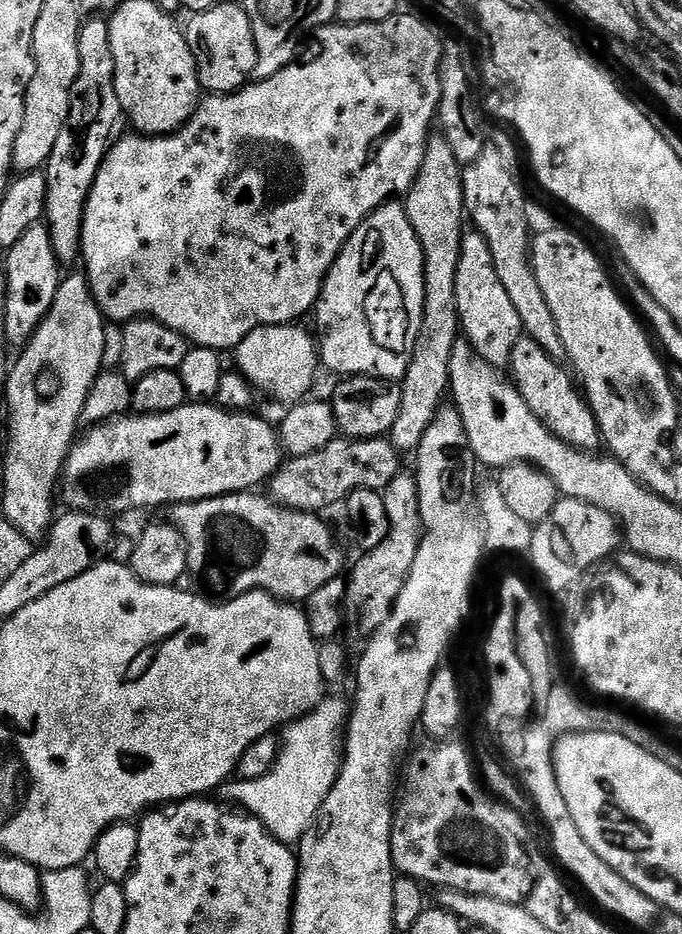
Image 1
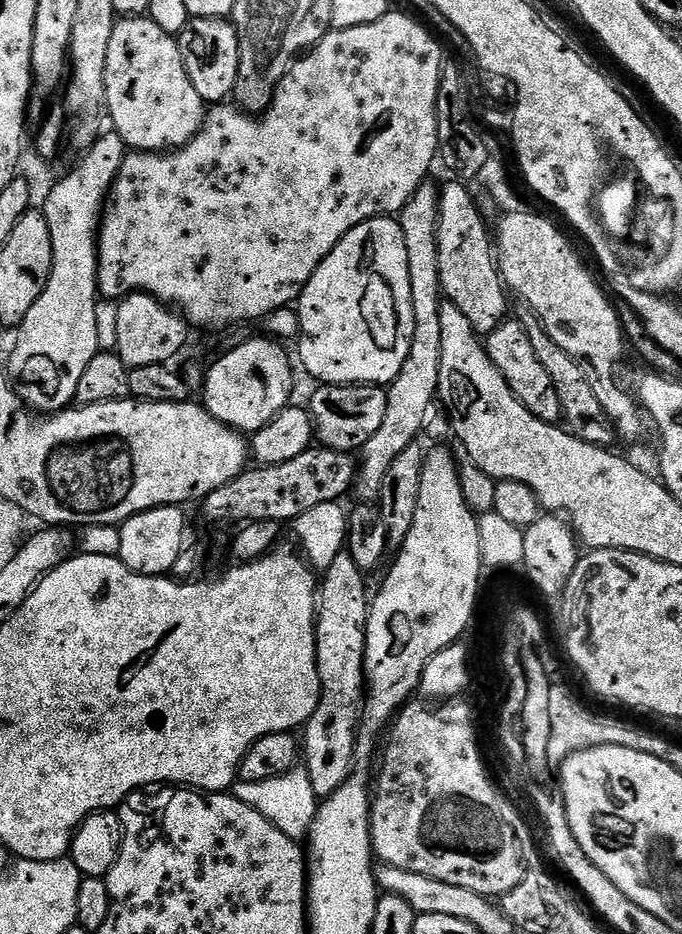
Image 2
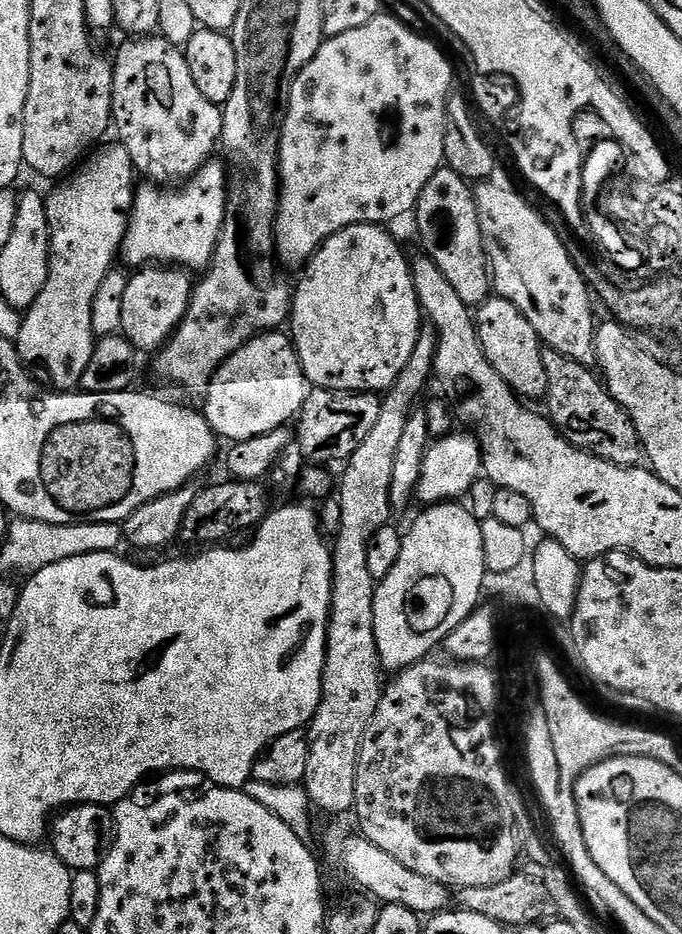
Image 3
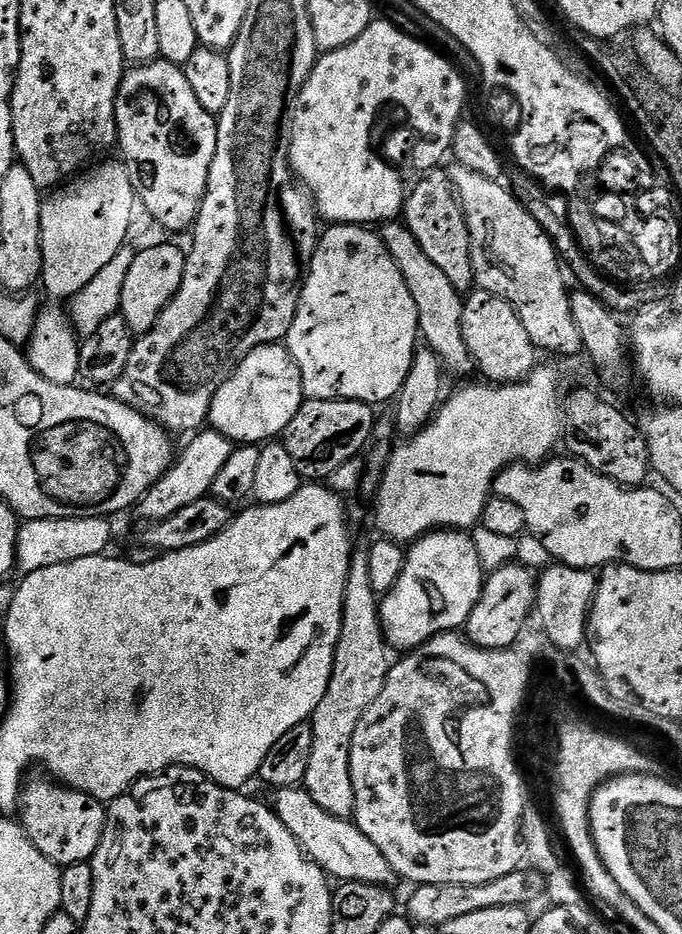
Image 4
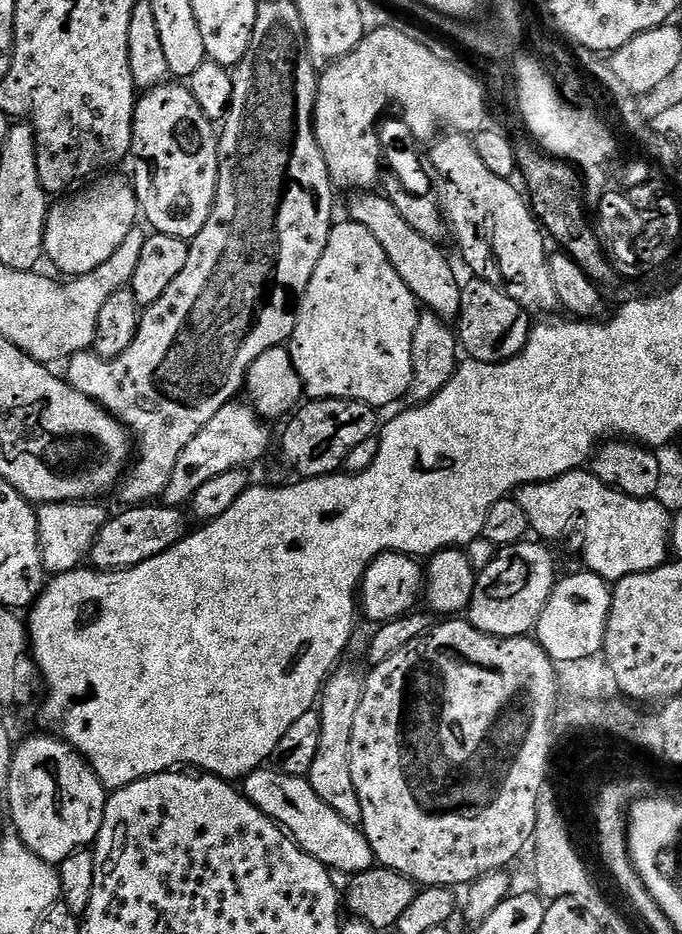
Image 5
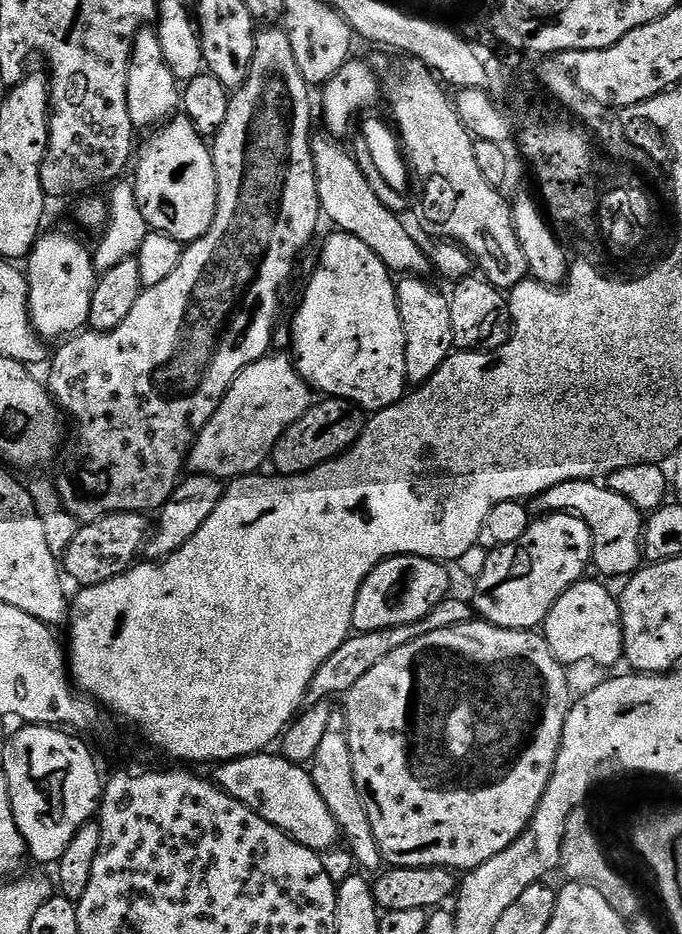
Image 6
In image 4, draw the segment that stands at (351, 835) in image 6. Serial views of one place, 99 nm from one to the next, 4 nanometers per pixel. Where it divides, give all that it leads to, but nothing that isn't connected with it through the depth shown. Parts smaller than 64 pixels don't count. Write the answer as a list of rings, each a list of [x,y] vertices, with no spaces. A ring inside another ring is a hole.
[[[353,551],[344,591],[344,613],[340,641],[334,654],[330,682],[318,710],[310,721],[314,730],[314,750],[310,752],[310,766],[306,766],[304,791],[314,798],[332,816],[351,817],[354,806],[354,786],[350,782],[350,746],[354,730],[362,714],[378,698],[390,667],[390,645],[384,638],[384,625],[380,623],[380,606],[374,586],[370,586],[368,554]]]

